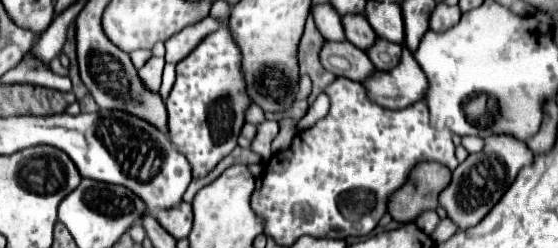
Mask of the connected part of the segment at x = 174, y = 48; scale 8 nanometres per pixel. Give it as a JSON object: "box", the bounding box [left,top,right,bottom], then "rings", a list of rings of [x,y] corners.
{"box":[165,17,227,63],"rings":[[[211,17],[195,23],[195,25],[189,25],[185,27],[183,31],[179,31],[177,35],[173,35],[165,47],[167,47],[167,53],[165,53],[165,61],[167,63],[179,63],[181,59],[185,59],[209,33],[213,33],[217,27],[223,27],[227,25],[227,21],[215,21]]]}

